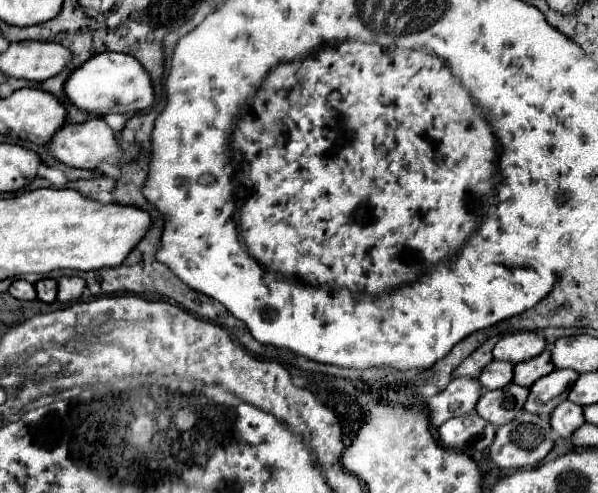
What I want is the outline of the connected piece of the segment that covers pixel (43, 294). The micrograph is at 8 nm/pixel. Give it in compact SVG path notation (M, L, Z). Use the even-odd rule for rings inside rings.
M40 279L36 285L36 293L38 293L38 299L44 301L44 303L52 303L56 299L56 281L54 279Z

